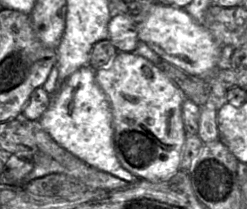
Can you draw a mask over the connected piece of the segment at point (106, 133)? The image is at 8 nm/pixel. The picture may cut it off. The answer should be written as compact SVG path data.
M84 66L71 74L58 90L50 94L49 106L38 124L57 144L86 164L134 183L139 178L127 171L116 156L112 112L105 93L96 81L95 72L90 66Z

